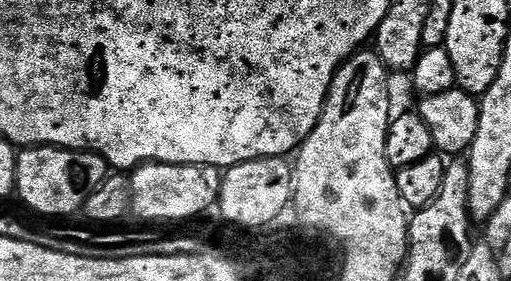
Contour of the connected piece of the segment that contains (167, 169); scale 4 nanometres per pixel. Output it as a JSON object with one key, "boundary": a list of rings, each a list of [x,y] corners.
{"boundary":[[[144,162],[129,178],[132,213],[145,222],[185,222],[197,218],[204,210],[213,210],[221,191],[222,171],[216,166],[176,166],[162,162]]]}

